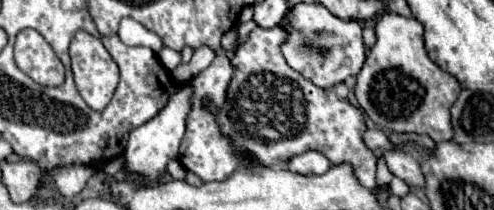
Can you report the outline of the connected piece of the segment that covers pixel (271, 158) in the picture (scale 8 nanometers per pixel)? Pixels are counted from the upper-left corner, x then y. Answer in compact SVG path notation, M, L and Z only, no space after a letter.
M281 26L269 30L255 28L249 34L249 42L237 48L231 58L235 76L227 90L229 100L221 110L215 110L221 130L233 138L233 146L257 154L261 166L285 162L305 150L319 150L331 164L351 162L359 182L373 188L377 162L361 140L365 132L363 112L349 102L341 102L333 90L321 90L289 68L279 50L281 42L285 42L285 30Z

